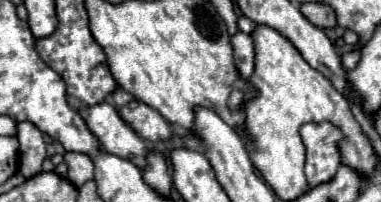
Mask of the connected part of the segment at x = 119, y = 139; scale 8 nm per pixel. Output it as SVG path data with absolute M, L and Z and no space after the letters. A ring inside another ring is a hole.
M100 103L80 109L80 115L84 117L90 133L100 141L100 149L104 149L104 153L124 157L140 169L148 165L148 145L120 119L116 107Z

